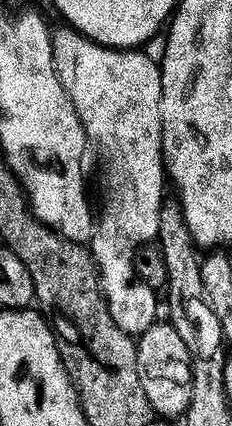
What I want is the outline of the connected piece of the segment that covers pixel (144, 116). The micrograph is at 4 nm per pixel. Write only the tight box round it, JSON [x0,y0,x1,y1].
[52,32,166,338]

